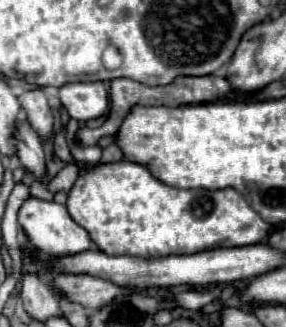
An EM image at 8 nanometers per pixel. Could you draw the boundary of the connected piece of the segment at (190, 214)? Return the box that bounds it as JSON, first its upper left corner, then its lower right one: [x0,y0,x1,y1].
[68,160,270,258]

